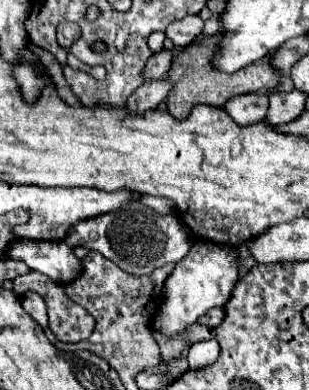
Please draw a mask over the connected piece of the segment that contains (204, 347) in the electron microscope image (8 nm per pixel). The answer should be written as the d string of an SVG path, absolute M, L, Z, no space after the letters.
M207 339L207 341L201 341L201 343L193 343L189 347L189 355L187 355L189 369L207 367L217 359L217 355L219 355L217 339Z

